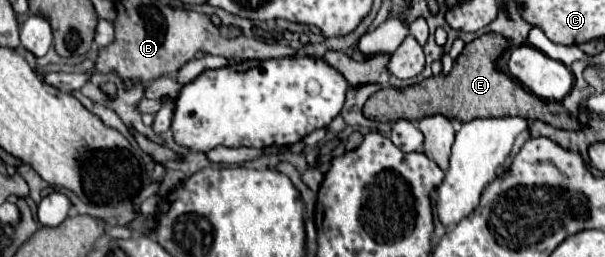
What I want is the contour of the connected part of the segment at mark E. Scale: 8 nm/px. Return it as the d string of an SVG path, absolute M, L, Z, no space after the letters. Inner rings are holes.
M486 33L470 43L464 45L460 57L454 61L454 67L448 75L428 77L422 83L416 83L412 87L394 89L386 87L376 91L368 97L364 103L364 115L368 119L376 121L396 121L396 119L422 119L428 115L444 115L448 119L458 121L472 121L476 117L504 117L504 115L518 115L526 117L530 121L540 119L548 125L560 127L560 129L578 129L580 123L576 117L572 117L562 103L550 103L542 101L540 97L528 93L520 83L510 79L508 75L500 73L494 67L496 57L508 47L508 41L498 33ZM428 89L428 91L426 91ZM556 105L556 107L554 107Z

